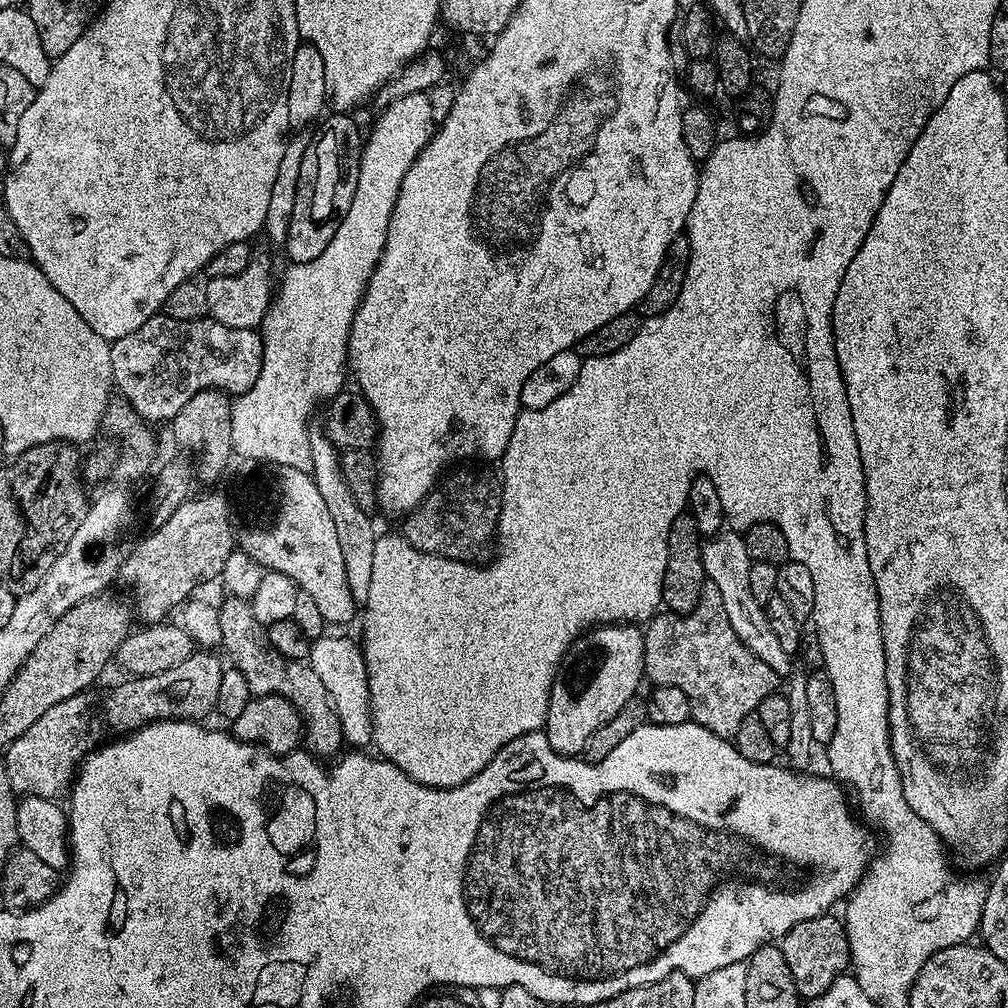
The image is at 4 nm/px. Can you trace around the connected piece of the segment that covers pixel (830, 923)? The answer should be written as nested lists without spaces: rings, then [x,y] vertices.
[[[825,914],[818,918],[806,918],[798,922],[778,943],[790,974],[794,974],[794,986],[805,1001],[813,1000],[830,988],[830,982],[849,971],[852,955],[848,945],[848,933],[844,929],[843,919]]]

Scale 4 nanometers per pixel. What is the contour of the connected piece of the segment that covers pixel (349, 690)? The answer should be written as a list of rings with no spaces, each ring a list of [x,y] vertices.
[[[325,634],[311,643],[308,661],[326,687],[345,741],[354,748],[368,746],[372,741],[372,711],[369,708],[369,682],[361,645],[344,636]]]

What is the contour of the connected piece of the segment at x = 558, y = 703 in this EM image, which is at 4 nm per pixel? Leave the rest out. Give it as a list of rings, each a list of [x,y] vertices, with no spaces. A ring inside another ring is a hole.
[[[601,624],[588,629],[568,647],[550,690],[550,706],[542,729],[559,756],[579,757],[590,734],[637,695],[644,675],[644,633],[635,624]]]

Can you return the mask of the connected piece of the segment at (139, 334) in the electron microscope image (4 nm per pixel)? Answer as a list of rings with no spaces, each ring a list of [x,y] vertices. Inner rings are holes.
[[[157,314],[151,316],[146,322],[142,322],[142,326],[138,326],[138,330],[134,330],[134,334],[126,334],[126,338],[118,338],[111,341],[110,344],[110,366],[112,367],[112,378],[115,387],[120,387],[119,392],[123,399],[128,401],[132,409],[135,410],[146,422],[152,420],[164,420],[170,422],[178,414],[178,410],[182,410],[182,406],[186,406],[186,402],[190,402],[190,398],[194,398],[194,394],[198,394],[207,388],[216,388],[220,392],[229,394],[239,394],[250,390],[250,386],[254,386],[254,382],[258,382],[258,374],[262,374],[262,358],[264,357],[264,343],[260,337],[259,331],[254,328],[246,330],[238,330],[234,326],[222,326],[222,322],[211,318],[202,320],[179,320],[167,314]]]

